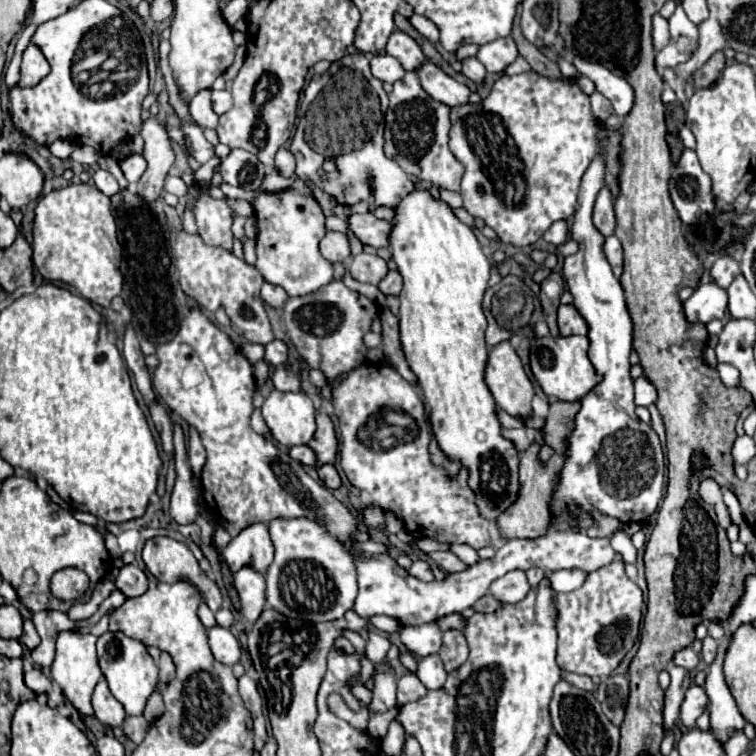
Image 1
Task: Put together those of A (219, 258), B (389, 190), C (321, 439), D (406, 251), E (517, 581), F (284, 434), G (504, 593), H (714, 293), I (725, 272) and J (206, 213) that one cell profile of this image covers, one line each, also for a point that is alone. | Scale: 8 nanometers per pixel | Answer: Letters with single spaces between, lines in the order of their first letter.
A
B
C
D
E G
F
H
I
J

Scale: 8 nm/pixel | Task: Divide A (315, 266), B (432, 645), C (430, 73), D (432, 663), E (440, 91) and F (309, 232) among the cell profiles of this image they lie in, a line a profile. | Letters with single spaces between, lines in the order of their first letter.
A F
B
C E
D

